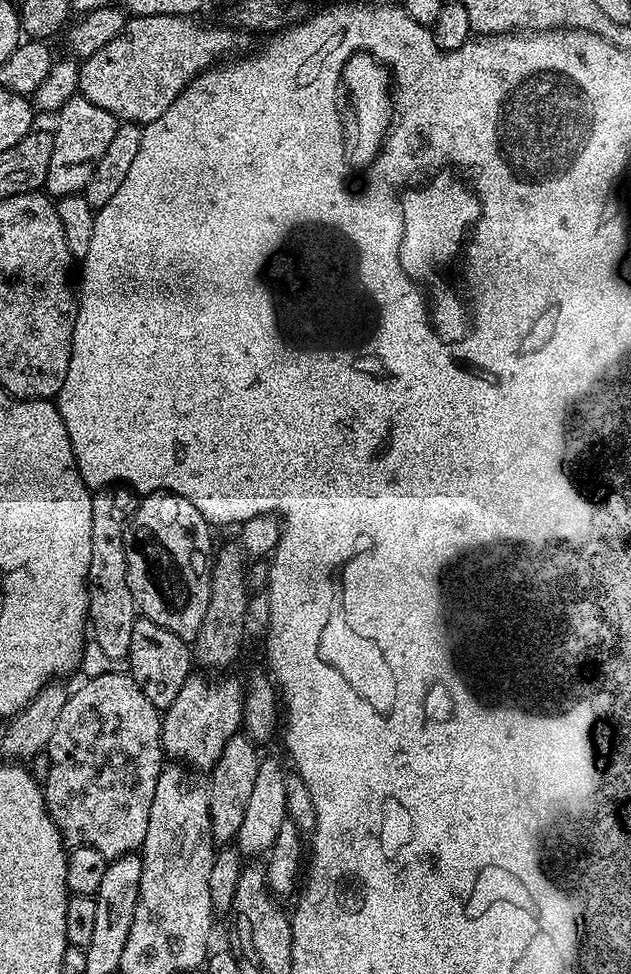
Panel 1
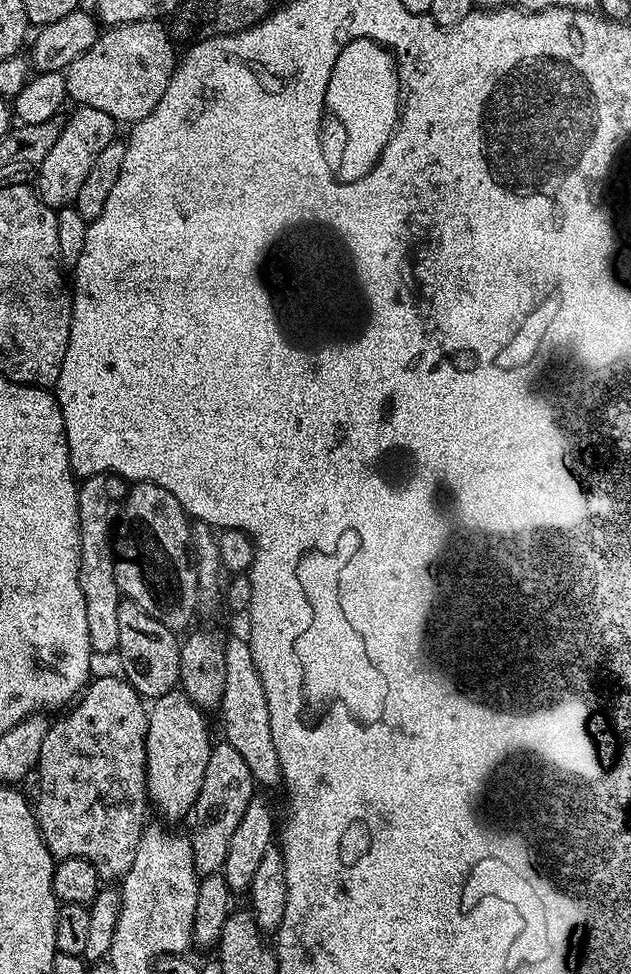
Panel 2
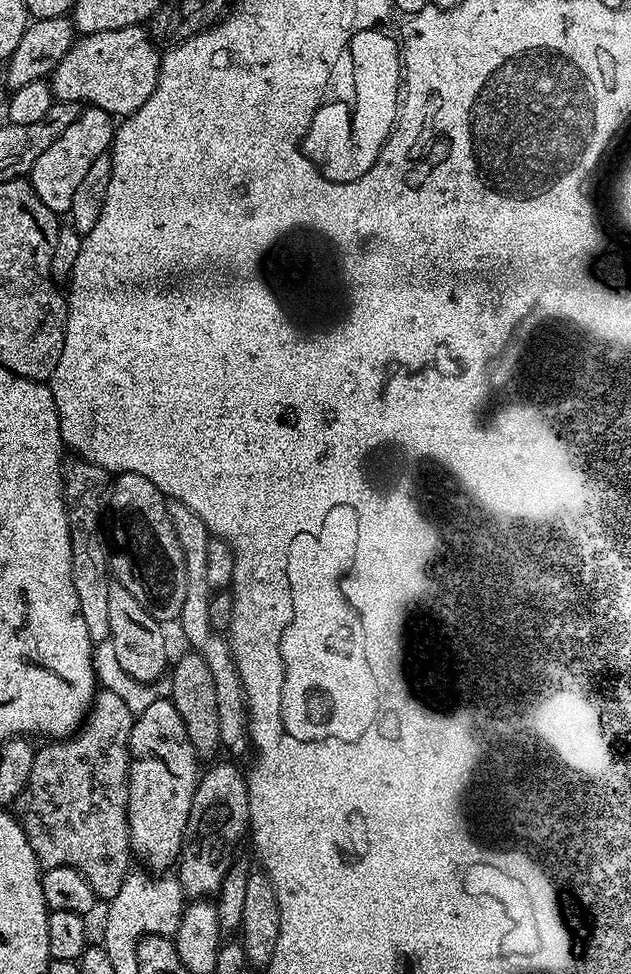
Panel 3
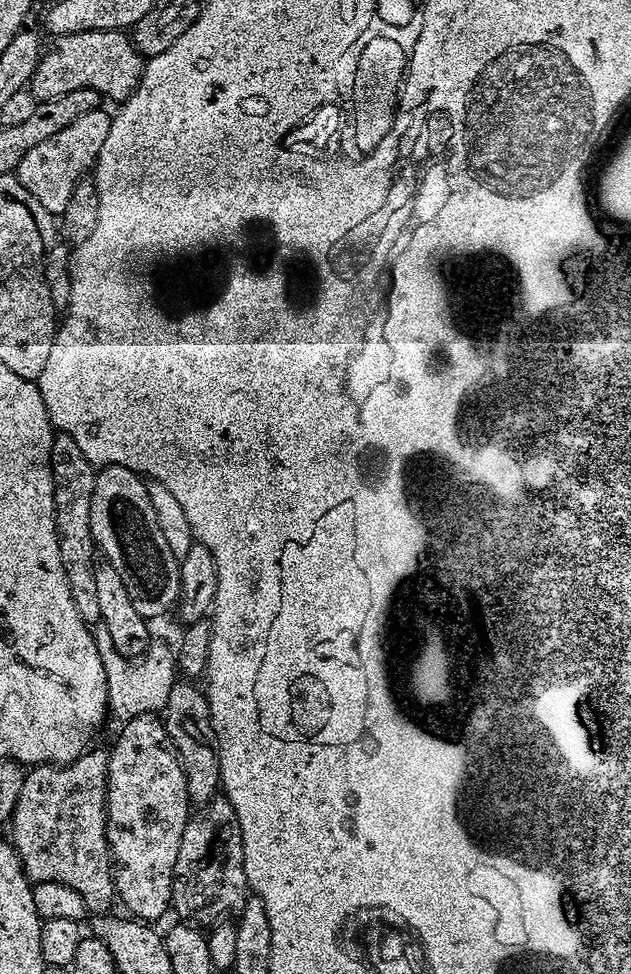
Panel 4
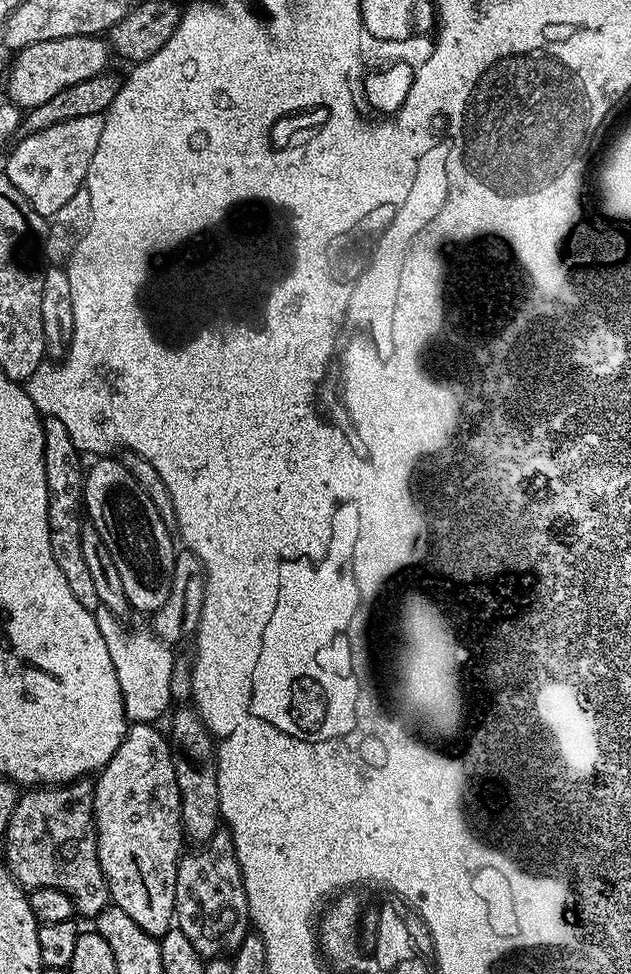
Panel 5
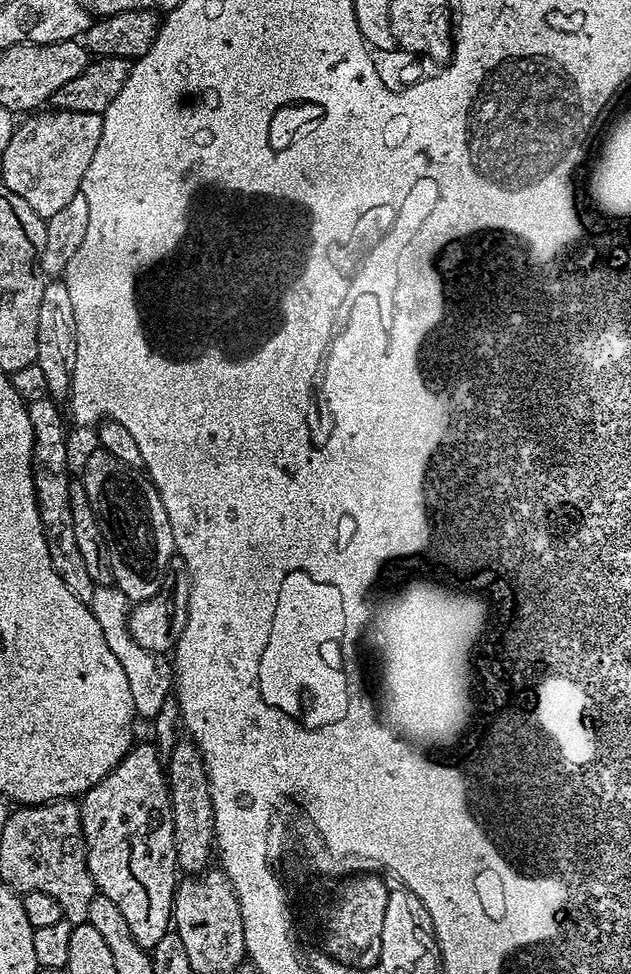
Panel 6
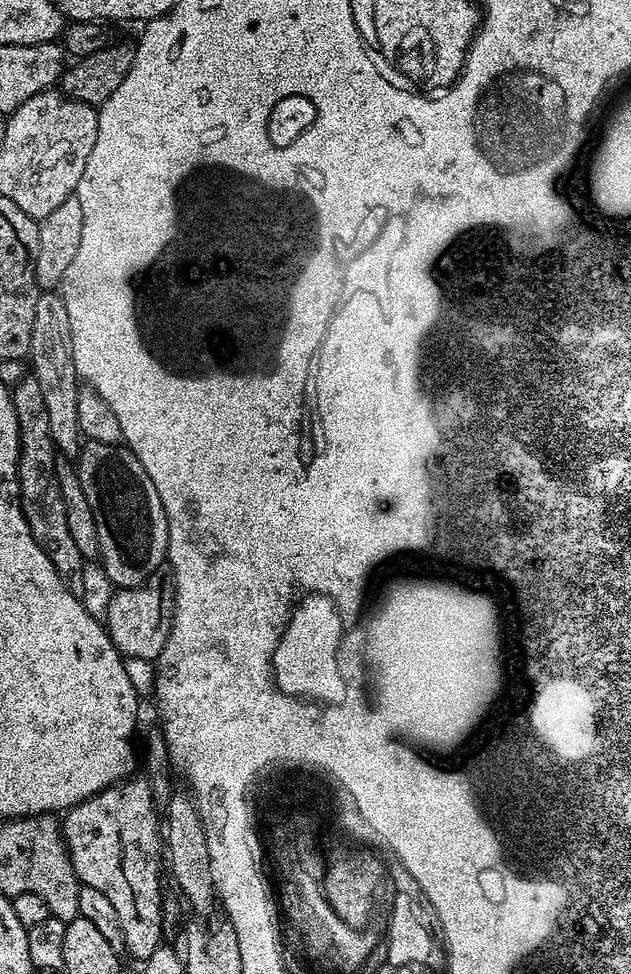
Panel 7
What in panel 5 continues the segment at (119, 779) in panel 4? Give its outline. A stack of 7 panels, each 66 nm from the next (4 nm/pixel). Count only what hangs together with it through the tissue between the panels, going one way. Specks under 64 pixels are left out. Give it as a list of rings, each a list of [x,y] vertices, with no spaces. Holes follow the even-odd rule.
[[[133,723],[129,727],[128,733],[124,736],[122,746],[118,746],[118,750],[114,750],[114,758],[110,758],[110,762],[106,762],[106,766],[101,768],[95,777],[94,791],[92,793],[92,814],[96,821],[96,853],[98,854],[98,862],[102,866],[102,874],[108,883],[108,894],[111,903],[115,907],[126,910],[126,914],[130,914],[130,918],[134,918],[134,922],[138,922],[138,926],[142,926],[142,930],[146,930],[146,934],[157,938],[163,936],[174,924],[174,913],[176,910],[176,868],[180,865],[182,855],[180,847],[186,844],[184,823],[182,822],[182,798],[178,794],[178,778],[174,774],[172,745],[169,737],[165,733],[163,736],[158,728],[151,723]]]

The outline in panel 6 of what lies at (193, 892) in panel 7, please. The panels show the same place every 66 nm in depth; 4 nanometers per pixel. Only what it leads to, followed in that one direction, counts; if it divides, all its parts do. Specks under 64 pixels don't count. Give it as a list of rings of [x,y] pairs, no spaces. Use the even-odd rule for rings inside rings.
[[[177,739],[174,750],[166,756],[168,793],[174,822],[174,850],[176,867],[184,874],[199,874],[214,860],[216,831],[214,830],[214,808],[210,802],[210,786],[204,759],[200,749],[191,739]]]

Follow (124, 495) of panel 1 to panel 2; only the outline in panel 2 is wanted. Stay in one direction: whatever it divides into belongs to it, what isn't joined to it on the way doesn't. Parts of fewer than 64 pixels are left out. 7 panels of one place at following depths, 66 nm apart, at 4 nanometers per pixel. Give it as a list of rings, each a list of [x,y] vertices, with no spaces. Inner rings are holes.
[[[101,474],[86,476],[78,484],[78,518],[80,519],[80,573],[78,582],[86,598],[86,630],[90,634],[93,653],[115,653],[119,646],[118,610],[122,597],[114,574],[113,545],[108,545],[108,531],[112,524],[108,515],[112,512],[112,500],[119,501],[125,495],[126,484],[121,477]]]

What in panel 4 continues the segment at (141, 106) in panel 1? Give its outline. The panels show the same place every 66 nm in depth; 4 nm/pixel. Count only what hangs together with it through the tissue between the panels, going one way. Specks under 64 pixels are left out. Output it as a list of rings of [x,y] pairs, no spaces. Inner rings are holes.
[[[86,30],[78,34],[61,36],[55,43],[53,48],[51,45],[41,55],[30,81],[30,91],[37,101],[53,100],[62,94],[71,94],[74,90],[94,90],[99,92],[101,97],[108,99],[109,96],[110,99],[116,100],[115,102],[123,102],[132,95],[132,91],[140,84],[146,60],[132,44],[132,37],[127,31]]]

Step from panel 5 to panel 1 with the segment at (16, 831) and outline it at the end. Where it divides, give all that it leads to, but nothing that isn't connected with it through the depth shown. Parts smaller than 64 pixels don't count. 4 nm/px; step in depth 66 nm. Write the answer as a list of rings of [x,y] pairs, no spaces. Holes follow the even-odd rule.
[[[113,670],[108,673],[99,674],[98,677],[87,677],[77,692],[73,691],[68,697],[62,714],[58,717],[58,726],[50,738],[46,749],[48,756],[48,777],[43,777],[42,787],[44,790],[44,803],[53,820],[56,821],[60,835],[64,838],[65,845],[79,846],[81,848],[93,848],[103,854],[109,862],[125,856],[128,853],[135,853],[143,846],[143,839],[146,838],[146,828],[150,817],[150,806],[154,802],[154,786],[158,786],[161,768],[165,767],[166,760],[162,755],[160,747],[160,722],[162,719],[161,709],[155,708],[142,694],[142,690],[132,680],[127,671]]]

